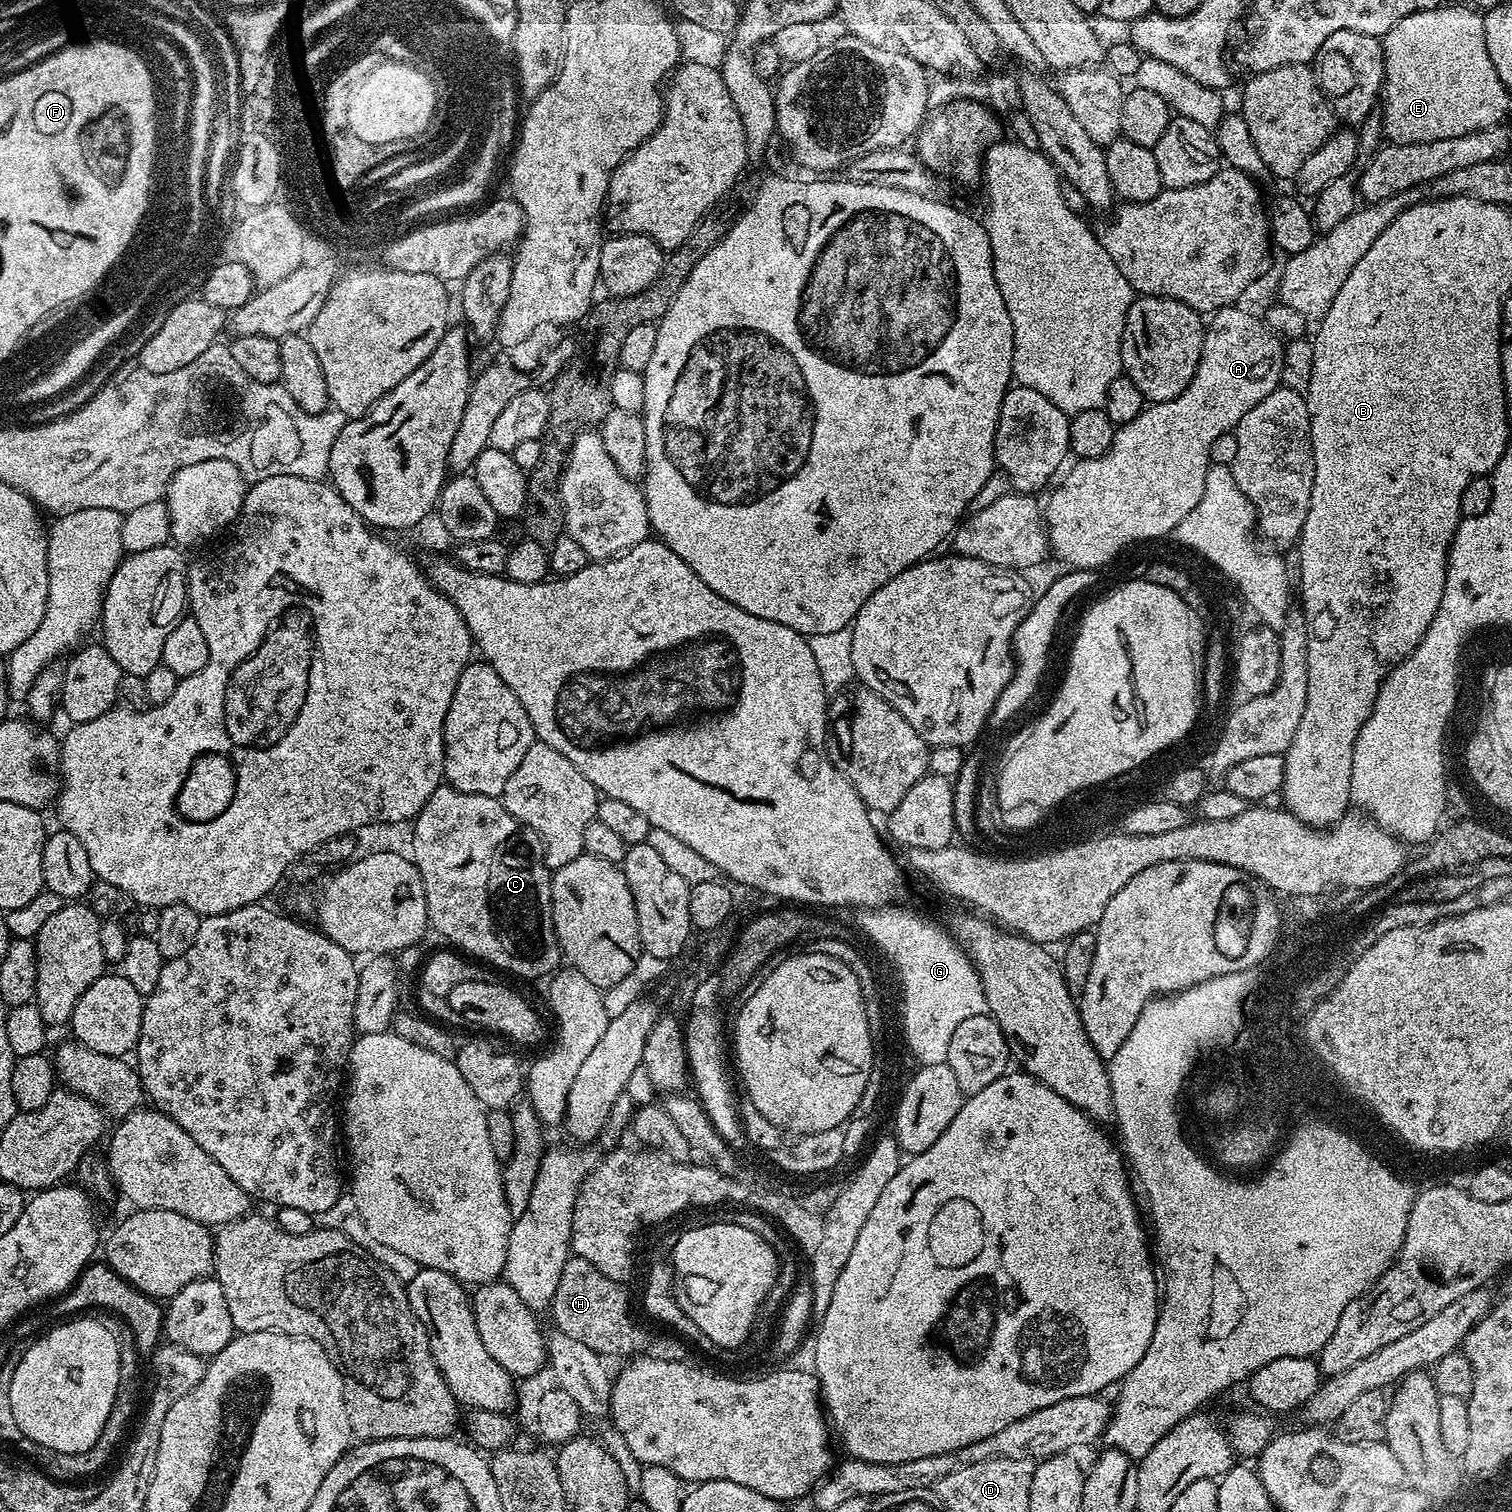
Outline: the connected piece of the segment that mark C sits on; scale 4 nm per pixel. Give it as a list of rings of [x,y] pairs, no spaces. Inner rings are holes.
[[[441,786],[434,790],[434,794],[430,794],[430,798],[426,802],[426,806],[420,811],[417,816],[414,817],[414,823],[411,825],[412,828],[412,852],[410,851],[410,859],[413,864],[416,865],[418,874],[422,878],[422,886],[426,890],[426,906],[428,907],[428,923],[433,929],[437,928],[446,939],[449,940],[449,945],[455,946],[461,953],[467,954],[469,957],[475,958],[477,961],[483,962],[485,965],[491,966],[493,969],[505,968],[508,972],[513,972],[516,976],[544,976],[547,977],[549,974],[557,971],[558,965],[562,960],[562,953],[560,950],[560,943],[556,937],[556,927],[554,926],[554,914],[552,913],[552,872],[544,865],[543,859],[537,858],[536,860],[532,856],[528,856],[528,848],[520,841],[520,832],[522,833],[522,825],[512,817],[507,810],[504,809],[503,803],[497,797],[494,796],[483,796],[482,794],[466,794],[460,792],[457,788],[451,786]]]

